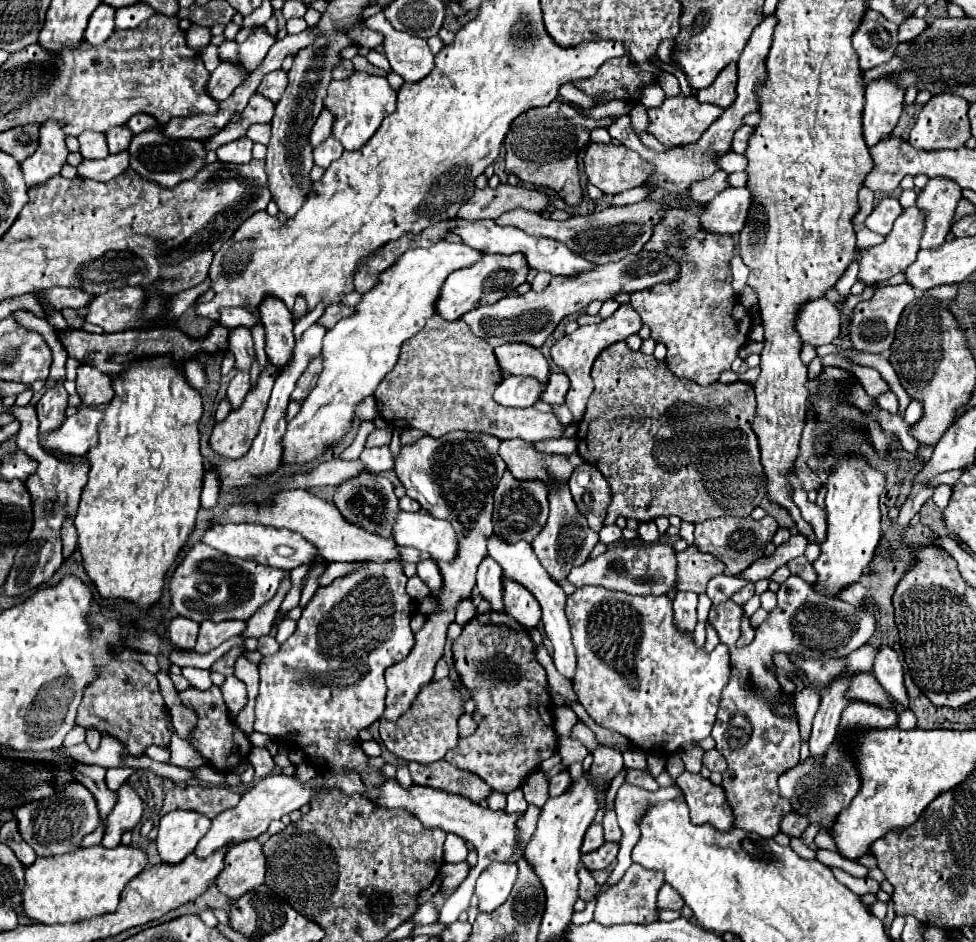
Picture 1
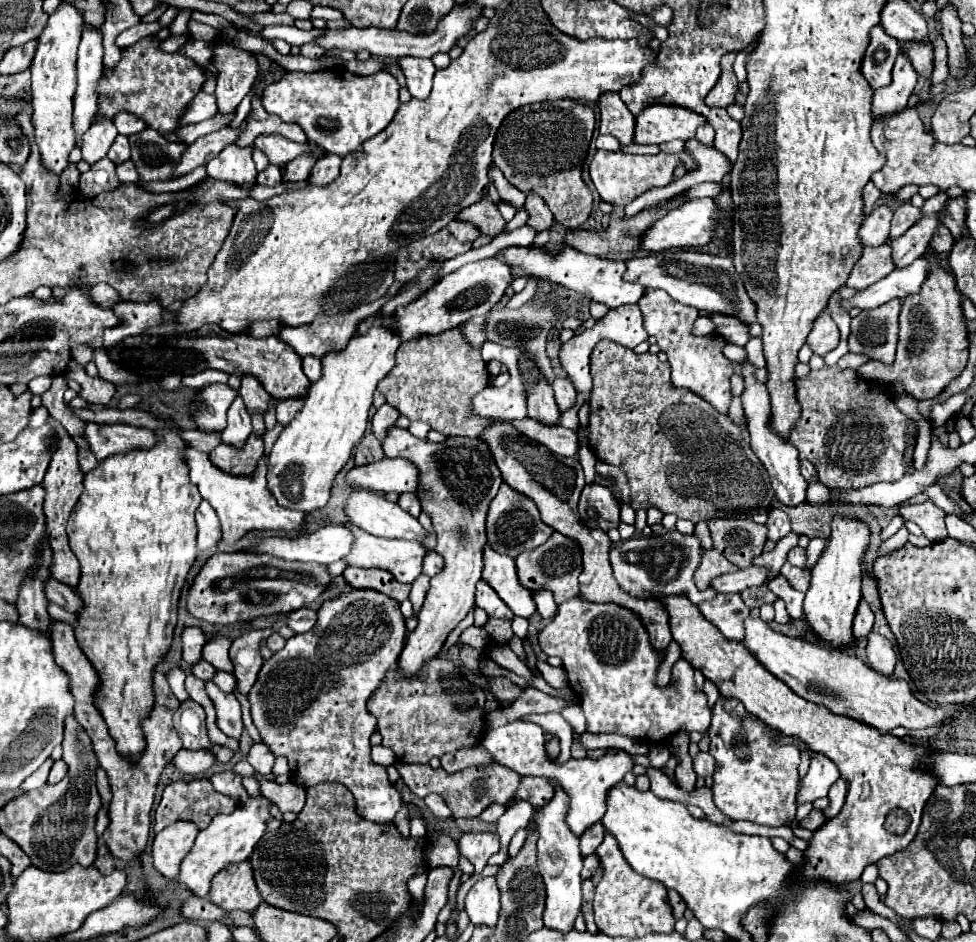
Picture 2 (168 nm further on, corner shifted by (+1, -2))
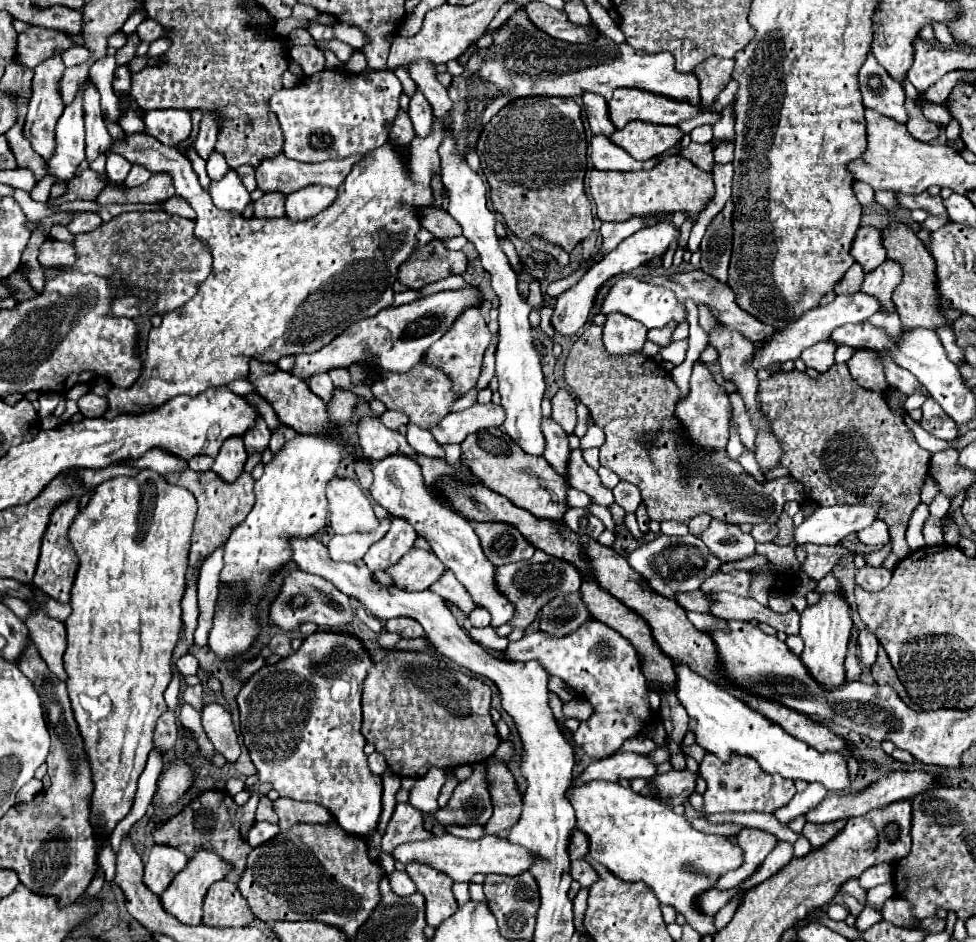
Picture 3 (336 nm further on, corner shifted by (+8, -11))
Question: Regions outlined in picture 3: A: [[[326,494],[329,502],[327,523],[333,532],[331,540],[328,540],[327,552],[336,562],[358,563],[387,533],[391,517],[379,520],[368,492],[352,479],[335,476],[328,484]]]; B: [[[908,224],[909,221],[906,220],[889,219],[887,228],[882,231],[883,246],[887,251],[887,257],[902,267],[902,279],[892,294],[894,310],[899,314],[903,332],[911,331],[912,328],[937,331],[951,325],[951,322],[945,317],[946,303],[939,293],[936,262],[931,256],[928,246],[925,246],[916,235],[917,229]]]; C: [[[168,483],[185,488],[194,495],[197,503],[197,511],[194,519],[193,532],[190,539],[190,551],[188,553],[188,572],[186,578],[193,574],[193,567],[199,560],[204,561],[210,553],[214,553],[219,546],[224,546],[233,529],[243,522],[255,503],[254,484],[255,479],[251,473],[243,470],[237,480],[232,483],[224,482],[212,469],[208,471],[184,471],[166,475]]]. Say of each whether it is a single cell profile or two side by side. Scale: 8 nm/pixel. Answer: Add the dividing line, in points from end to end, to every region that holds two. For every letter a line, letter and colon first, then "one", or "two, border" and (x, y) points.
A: two, border (380, 520), (379, 526), (372, 531), (333, 534)
B: one
C: one

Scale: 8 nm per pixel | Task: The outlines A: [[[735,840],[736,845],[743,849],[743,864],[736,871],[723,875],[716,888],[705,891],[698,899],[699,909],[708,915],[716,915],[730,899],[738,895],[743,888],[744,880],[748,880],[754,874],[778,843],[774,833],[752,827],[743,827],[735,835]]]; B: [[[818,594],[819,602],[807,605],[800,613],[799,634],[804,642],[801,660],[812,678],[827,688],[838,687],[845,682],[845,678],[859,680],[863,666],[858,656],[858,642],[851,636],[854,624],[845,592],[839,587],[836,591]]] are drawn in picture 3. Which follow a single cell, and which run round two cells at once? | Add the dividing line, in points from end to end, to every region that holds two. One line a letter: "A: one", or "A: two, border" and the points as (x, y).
A: two, border (743, 882), (728, 888), (716, 888)
B: two, border (850, 635), (843, 662), (846, 677)

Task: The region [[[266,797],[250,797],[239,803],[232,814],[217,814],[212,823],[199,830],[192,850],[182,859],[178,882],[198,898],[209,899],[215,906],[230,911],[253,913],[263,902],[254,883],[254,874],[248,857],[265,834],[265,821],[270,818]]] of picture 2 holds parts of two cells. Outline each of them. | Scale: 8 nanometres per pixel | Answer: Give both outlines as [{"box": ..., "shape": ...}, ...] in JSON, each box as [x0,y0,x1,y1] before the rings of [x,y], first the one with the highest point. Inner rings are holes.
[{"box":[178,795,271,899],"shape":[[[260,795],[239,803],[238,808],[230,815],[217,814],[207,828],[199,830],[192,850],[182,859],[178,882],[186,886],[196,897],[207,899],[214,876],[227,869],[229,865],[241,865],[254,851],[254,847],[265,834],[265,821],[271,816],[270,804],[271,801]]]},{"box":[208,860,263,913],"shape":[[[249,860],[241,865],[229,865],[214,876],[208,899],[215,906],[230,911],[253,913],[263,902],[254,883]]]}]

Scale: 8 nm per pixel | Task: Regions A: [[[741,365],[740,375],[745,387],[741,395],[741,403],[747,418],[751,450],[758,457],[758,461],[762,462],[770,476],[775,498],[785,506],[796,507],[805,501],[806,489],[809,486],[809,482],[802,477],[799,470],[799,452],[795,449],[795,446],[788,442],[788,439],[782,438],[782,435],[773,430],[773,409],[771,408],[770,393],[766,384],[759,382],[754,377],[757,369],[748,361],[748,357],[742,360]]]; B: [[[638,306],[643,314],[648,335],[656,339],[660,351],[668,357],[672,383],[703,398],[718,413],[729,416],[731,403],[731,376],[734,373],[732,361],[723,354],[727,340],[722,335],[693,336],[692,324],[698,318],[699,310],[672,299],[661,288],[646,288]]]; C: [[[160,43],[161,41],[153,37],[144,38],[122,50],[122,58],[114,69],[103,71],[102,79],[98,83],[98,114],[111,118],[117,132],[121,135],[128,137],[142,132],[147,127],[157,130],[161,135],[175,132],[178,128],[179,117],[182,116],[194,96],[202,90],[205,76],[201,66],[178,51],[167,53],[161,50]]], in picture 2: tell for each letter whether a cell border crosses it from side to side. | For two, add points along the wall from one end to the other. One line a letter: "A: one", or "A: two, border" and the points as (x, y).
A: one
B: one
C: two, border (112, 119), (119, 111), (125, 110), (139, 117), (147, 126)

